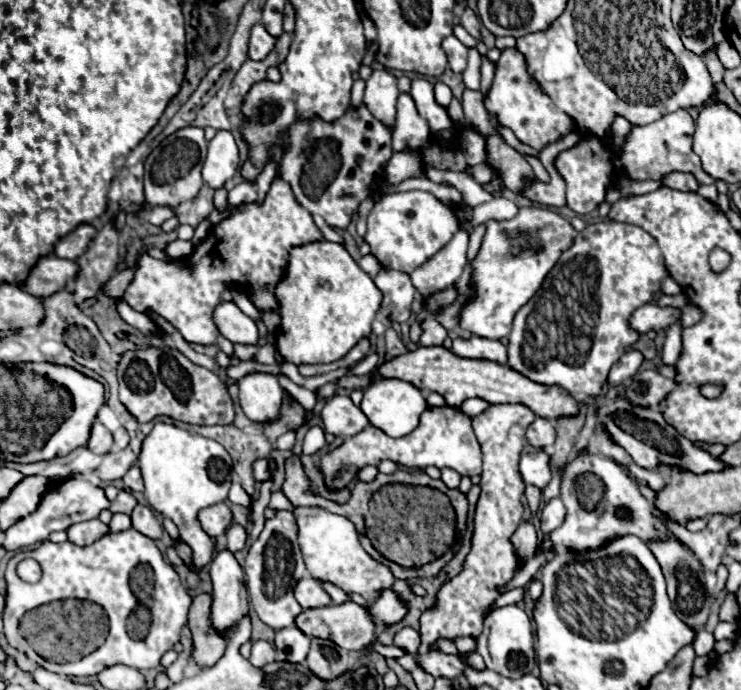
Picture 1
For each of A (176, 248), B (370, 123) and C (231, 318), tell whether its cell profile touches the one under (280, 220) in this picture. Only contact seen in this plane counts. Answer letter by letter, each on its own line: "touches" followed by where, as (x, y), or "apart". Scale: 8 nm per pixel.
A: touches (191, 255)
B: touches (295, 197)
C: touches (212, 318)

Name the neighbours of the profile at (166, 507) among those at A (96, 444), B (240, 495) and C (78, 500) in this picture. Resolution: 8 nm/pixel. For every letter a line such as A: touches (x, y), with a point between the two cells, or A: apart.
A: apart
B: touches (229, 488)
C: apart

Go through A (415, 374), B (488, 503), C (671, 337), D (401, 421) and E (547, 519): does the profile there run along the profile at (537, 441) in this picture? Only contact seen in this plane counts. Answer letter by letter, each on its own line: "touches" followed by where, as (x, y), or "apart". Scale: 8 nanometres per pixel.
A: touches (543, 417)
B: touches (526, 430)
C: apart
D: apart
E: apart

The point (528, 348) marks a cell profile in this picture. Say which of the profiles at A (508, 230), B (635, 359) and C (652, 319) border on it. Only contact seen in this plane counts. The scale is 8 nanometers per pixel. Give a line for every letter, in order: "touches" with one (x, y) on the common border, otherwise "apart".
A: touches (542, 283)
B: touches (616, 361)
C: touches (632, 312)

